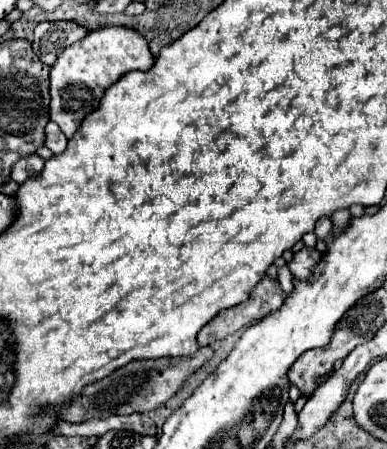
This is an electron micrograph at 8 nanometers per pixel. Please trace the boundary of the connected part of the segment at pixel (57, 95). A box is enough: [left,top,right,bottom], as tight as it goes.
[50,27,154,139]

